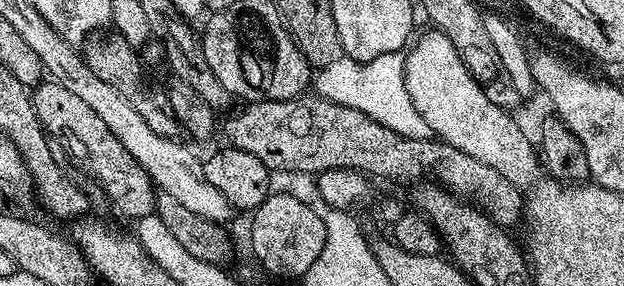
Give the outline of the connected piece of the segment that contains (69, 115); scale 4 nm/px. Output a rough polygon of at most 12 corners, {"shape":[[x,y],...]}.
{"shape":[[43,81],[43,130],[131,221],[155,214],[155,182],[65,85]]}

